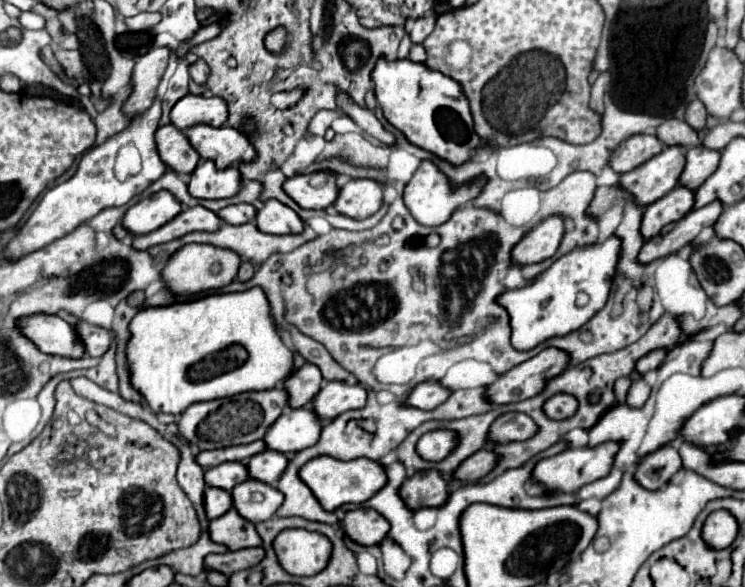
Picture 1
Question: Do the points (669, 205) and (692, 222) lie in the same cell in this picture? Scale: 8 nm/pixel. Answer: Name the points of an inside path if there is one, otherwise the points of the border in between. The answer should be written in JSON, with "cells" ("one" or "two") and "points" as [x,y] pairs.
{"cells":"two","points":[[644,241],[658,236],[664,226],[667,226],[670,222],[681,220],[691,210]]}

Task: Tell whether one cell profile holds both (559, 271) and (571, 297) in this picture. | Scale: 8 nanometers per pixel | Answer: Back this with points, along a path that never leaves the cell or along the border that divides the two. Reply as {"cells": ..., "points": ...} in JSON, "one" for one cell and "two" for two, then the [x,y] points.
{"cells":"one","points":[[558,287]]}

